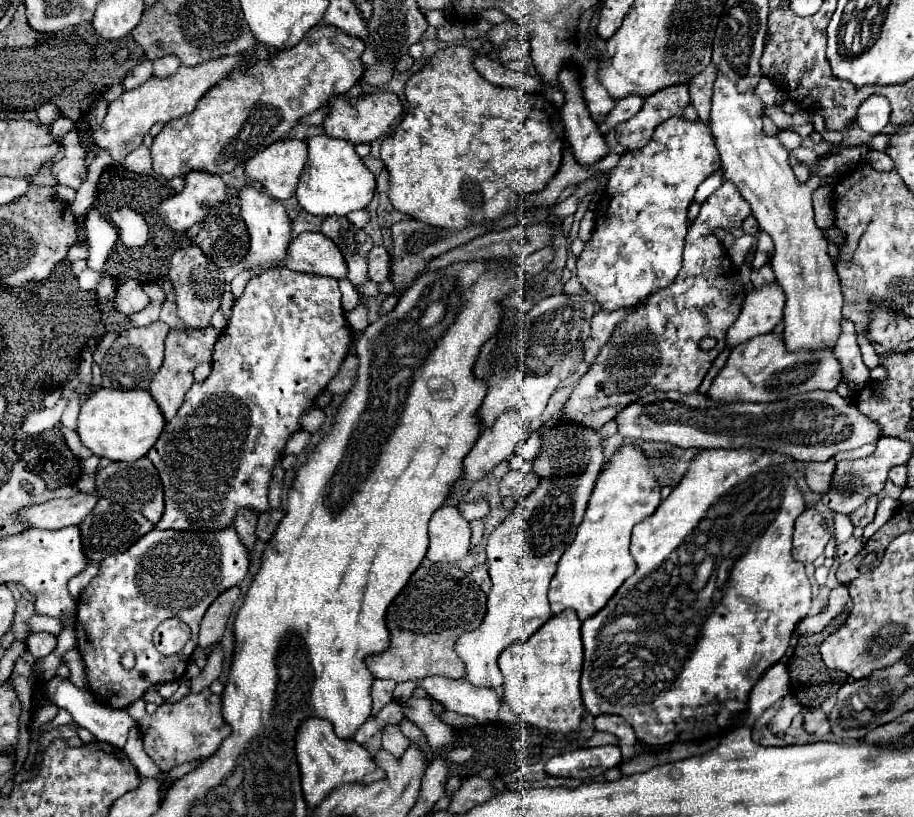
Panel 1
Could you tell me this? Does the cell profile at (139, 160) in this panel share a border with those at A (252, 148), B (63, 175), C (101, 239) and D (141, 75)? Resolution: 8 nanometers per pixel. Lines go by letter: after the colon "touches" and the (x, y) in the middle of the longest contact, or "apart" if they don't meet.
A: touches (153, 166)
B: apart
C: apart
D: apart

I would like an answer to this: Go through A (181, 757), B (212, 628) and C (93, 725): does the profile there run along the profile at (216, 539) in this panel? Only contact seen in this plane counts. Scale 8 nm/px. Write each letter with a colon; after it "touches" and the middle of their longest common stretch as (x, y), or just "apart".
A: touches (134, 701)
B: touches (208, 608)
C: touches (101, 703)

